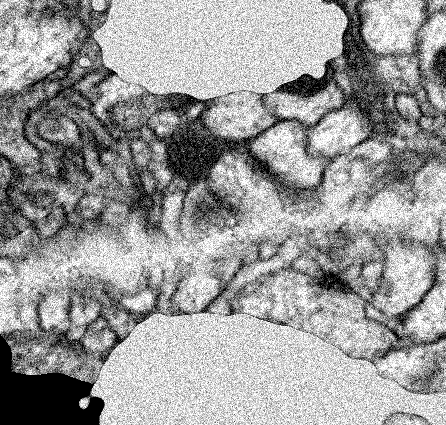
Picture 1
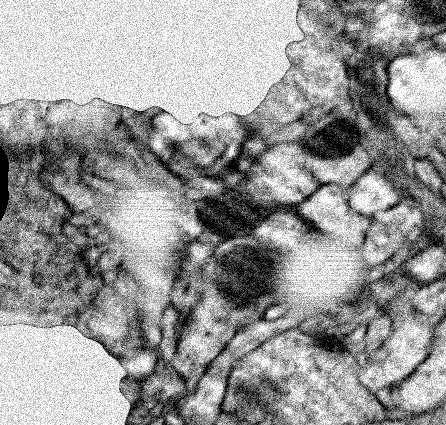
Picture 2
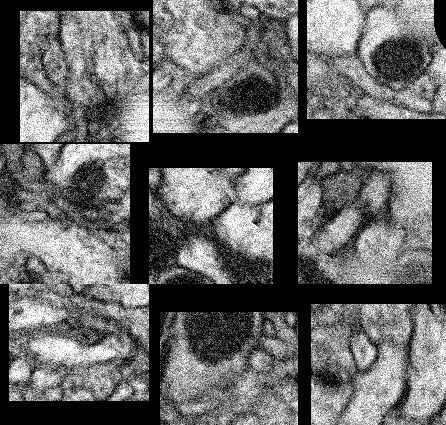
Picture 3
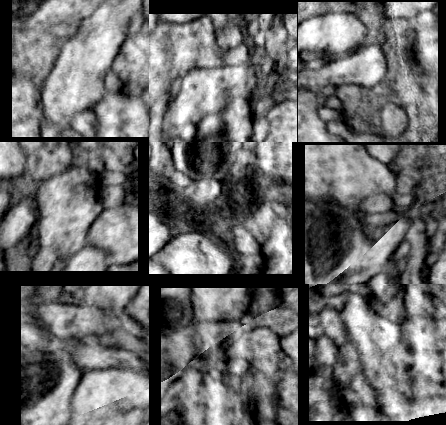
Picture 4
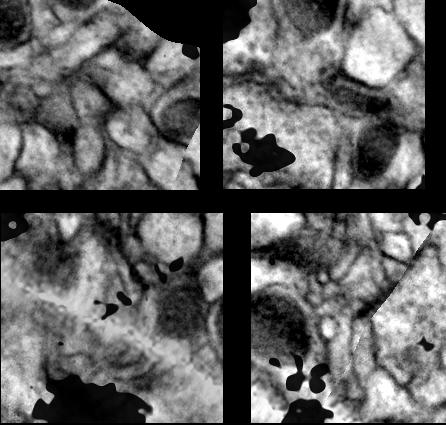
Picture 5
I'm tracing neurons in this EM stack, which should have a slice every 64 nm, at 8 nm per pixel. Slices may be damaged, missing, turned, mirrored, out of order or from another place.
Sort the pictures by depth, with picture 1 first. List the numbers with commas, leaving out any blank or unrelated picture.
1, 2, 5, 3, 4

